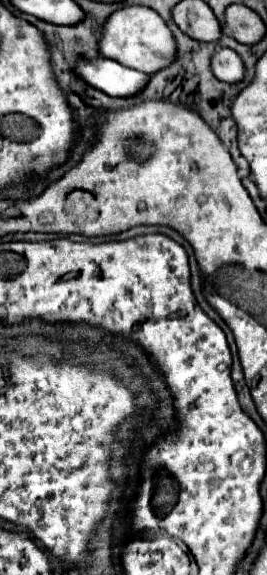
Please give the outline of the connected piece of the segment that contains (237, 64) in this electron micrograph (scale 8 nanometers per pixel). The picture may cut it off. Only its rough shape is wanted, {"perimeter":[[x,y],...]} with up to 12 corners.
{"perimeter":[[222,47],[212,71],[224,83],[244,79],[244,61]]}

